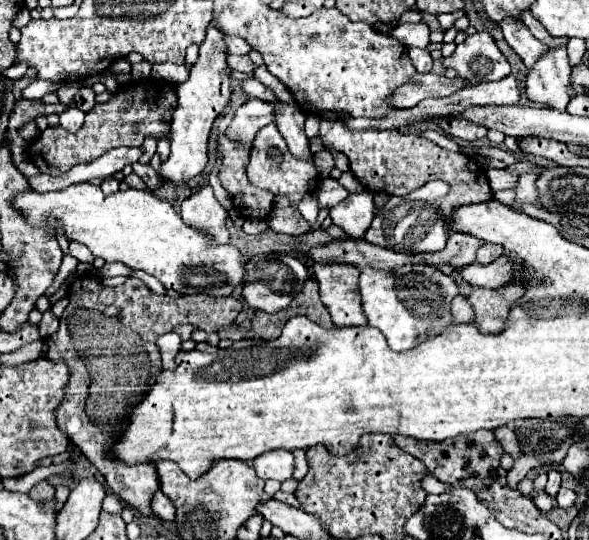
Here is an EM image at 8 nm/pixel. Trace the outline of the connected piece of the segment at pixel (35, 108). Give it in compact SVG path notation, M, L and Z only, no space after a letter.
M21 99L13 113L9 115L9 131L17 131L21 129L25 123L29 121L35 121L39 115L51 115L51 113L63 113L67 109L67 105L43 105L41 101L27 101L27 99Z

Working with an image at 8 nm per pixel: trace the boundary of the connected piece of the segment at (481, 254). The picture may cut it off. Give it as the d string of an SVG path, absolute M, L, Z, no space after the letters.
M485 243L479 251L477 251L477 261L479 263L489 263L491 259L497 259L497 255L501 255L503 249L499 245L493 245L493 243Z

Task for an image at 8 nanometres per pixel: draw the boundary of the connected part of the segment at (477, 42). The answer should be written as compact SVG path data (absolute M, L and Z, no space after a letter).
M487 31L469 35L461 45L457 45L451 57L443 59L443 65L453 67L471 85L481 81L499 81L511 73L505 55L497 49Z

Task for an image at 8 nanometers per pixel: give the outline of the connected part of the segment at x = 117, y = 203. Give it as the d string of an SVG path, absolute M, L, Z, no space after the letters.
M81 183L81 185L71 185L65 191L59 193L37 193L29 191L23 193L13 201L13 205L19 207L19 211L33 223L33 225L45 225L45 219L49 219L49 231L55 233L57 221L63 223L65 235L71 241L79 241L91 249L95 257L103 257L107 263L125 263L131 269L143 269L149 275L157 277L165 289L173 289L181 295L193 295L193 293L207 293L213 297L225 297L235 291L237 285L245 281L245 257L243 253L231 245L215 245L213 235L207 235L201 229L195 229L187 225L179 211L173 207L173 203L155 197L149 191L117 191L113 195L105 195L99 185L91 183Z

